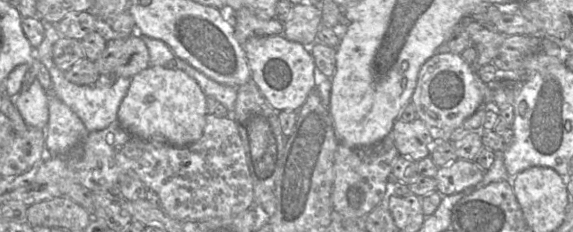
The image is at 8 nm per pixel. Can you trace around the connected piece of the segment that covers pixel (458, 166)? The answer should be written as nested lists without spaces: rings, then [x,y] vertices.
[[[457,159],[438,167],[434,177],[436,191],[441,196],[460,193],[468,188],[476,188],[482,181],[484,172],[474,161]]]

